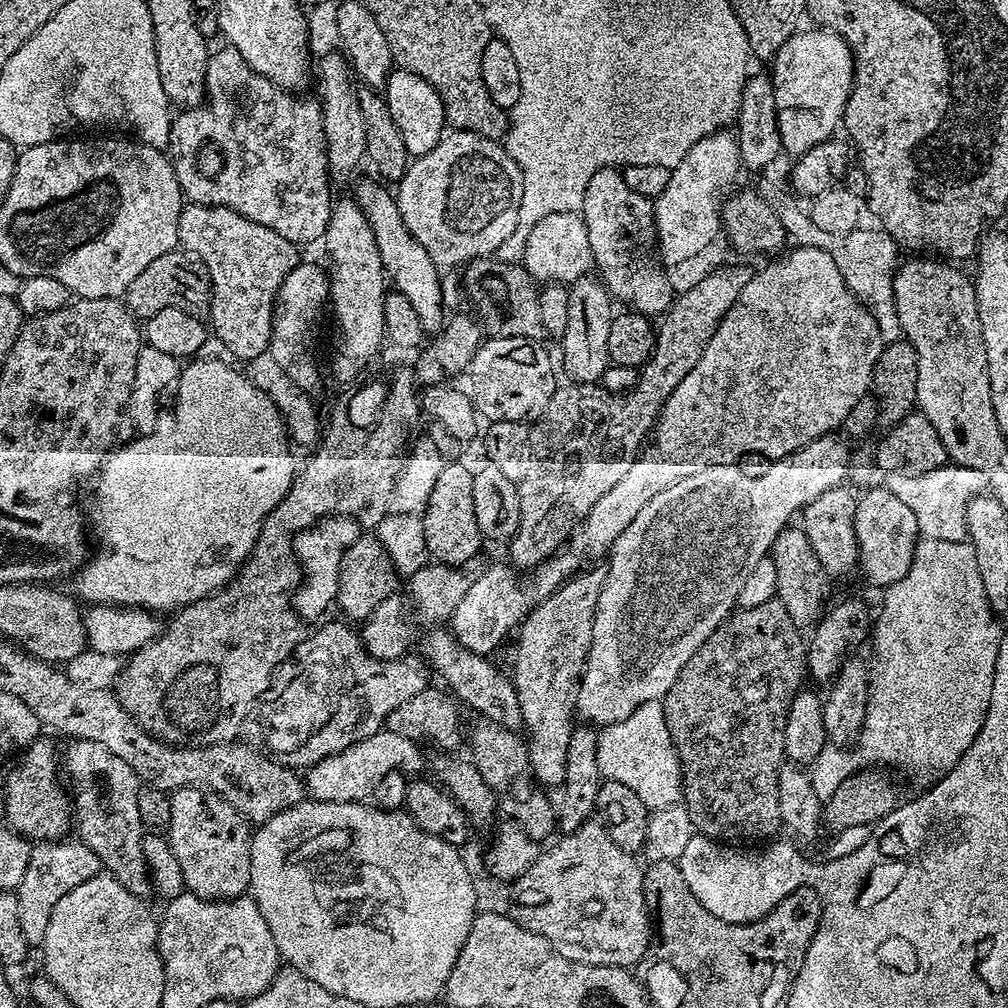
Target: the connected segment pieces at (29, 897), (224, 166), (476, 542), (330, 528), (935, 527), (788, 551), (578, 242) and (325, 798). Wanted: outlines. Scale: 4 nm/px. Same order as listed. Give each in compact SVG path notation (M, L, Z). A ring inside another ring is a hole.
M61 838L33 843L26 874L14 889L18 898L19 923L28 945L43 945L46 925L50 922L50 914L54 914L54 906L58 906L58 901L70 894L70 890L82 886L82 882L90 882L90 878L101 875L101 872L98 854L94 854L90 846L81 844L79 839Z
M231 46L223 47L218 49L217 52L215 49L208 57L206 78L204 79L206 102L198 108L183 109L172 121L167 151L170 153L170 159L180 183L180 191L184 193L191 203L229 208L246 218L250 218L250 222L270 226L270 230L274 230L274 234L282 234L282 238L286 238L291 244L303 246L303 244L312 244L315 240L317 243L327 229L330 211L330 201L328 202L330 173L324 150L324 127L322 126L320 105L315 99L303 100L300 94L293 94L291 91L279 88L277 84L270 82L265 76L255 72L246 62L246 58L242 58L242 54L238 54L236 48Z
M448 462L435 479L433 490L422 515L426 546L429 557L433 561L458 566L480 552L482 537L478 530L478 521L474 518L474 478L472 474L471 467L467 468L464 464Z
M324 516L306 531L296 536L296 560L301 566L301 583L293 596L293 608L306 622L319 621L320 617L339 597L341 560L346 550L362 535L362 526L355 517Z
M947 463L926 474L902 474L889 472L883 477L883 487L895 494L918 518L918 530L925 540L958 542L967 537L966 510L971 500L985 491L986 481L978 470L970 470L961 464Z
M799 526L784 528L772 544L770 558L776 571L776 596L786 606L790 618L794 618L797 628L811 629L829 603L830 577L822 566L818 554L814 554L814 546L810 546L810 538L806 538L804 529Z
M580 212L546 214L526 238L522 266L536 282L555 282L565 286L589 275L594 265L583 215Z
M381 730L370 734L370 738L362 738L362 742L354 742L354 746L348 746L333 756L322 758L322 762L313 764L306 772L306 792L311 799L322 802L364 802L368 795L387 778L391 772L412 772L408 774L420 774L426 768L426 756L420 753L421 745L410 738L402 738L402 734L394 734L387 730Z

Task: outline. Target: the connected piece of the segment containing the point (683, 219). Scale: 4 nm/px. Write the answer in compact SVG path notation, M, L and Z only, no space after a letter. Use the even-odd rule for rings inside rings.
M728 130L712 132L702 138L672 169L666 190L654 201L656 213L656 247L658 256L665 265L684 264L704 252L722 232L720 206L725 199L724 188L733 187L736 171L741 171L740 145Z

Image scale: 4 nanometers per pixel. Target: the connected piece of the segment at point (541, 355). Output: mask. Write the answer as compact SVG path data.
M493 336L481 343L462 373L462 389L485 421L540 419L558 387L552 360L544 346L539 340L513 336Z

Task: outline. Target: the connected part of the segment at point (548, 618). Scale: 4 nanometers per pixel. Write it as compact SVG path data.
M592 566L577 572L571 580L565 580L559 590L536 605L518 629L520 641L516 644L516 669L510 673L510 679L516 687L518 706L522 706L523 731L528 732L528 736L526 735L528 767L531 775L536 775L536 780L540 784L560 786L564 783L567 746L574 729L576 685L580 683L580 674L584 671L584 659L588 657L590 650L596 603L598 594L602 594L604 574L605 569L600 566Z

